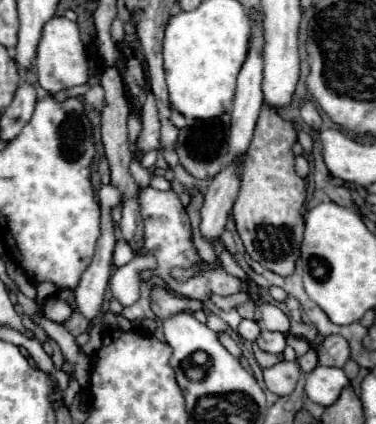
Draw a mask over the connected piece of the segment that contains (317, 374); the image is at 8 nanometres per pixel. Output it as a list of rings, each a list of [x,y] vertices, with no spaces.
[[[317,367],[307,375],[305,393],[311,401],[329,407],[337,401],[343,387],[349,385],[347,375],[339,367]]]

